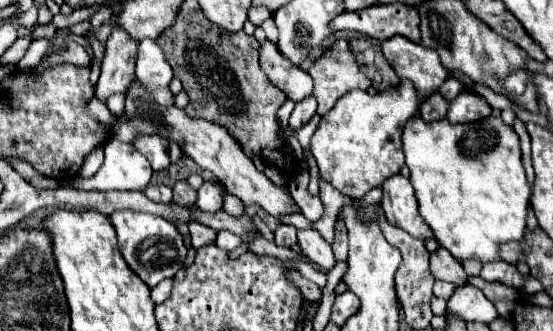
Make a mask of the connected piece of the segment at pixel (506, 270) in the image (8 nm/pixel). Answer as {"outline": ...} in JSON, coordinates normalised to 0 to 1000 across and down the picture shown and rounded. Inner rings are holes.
{"outline":[[[910,785],[881,792],[881,798],[872,807],[868,834],[873,834],[877,846],[884,846],[884,852],[906,852],[906,858],[924,864],[924,870],[935,870],[935,876],[939,876],[939,864],[953,846],[953,834],[942,834],[931,804],[917,798],[917,792],[910,792]],[[928,822],[931,822],[931,840],[928,840]]]}

